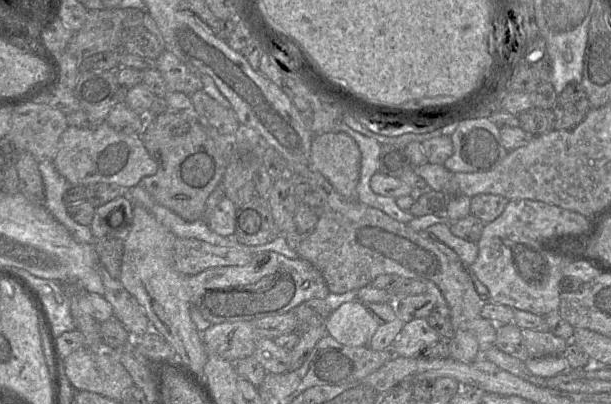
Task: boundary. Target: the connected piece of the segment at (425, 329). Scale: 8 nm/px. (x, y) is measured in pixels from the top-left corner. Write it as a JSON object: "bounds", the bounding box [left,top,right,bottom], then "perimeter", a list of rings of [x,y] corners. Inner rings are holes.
{"bounds":[391,318,438,357],"perimeter":[[[426,318],[413,319],[404,323],[401,332],[391,345],[391,351],[395,356],[415,357],[438,341],[437,331],[429,325]]]}

